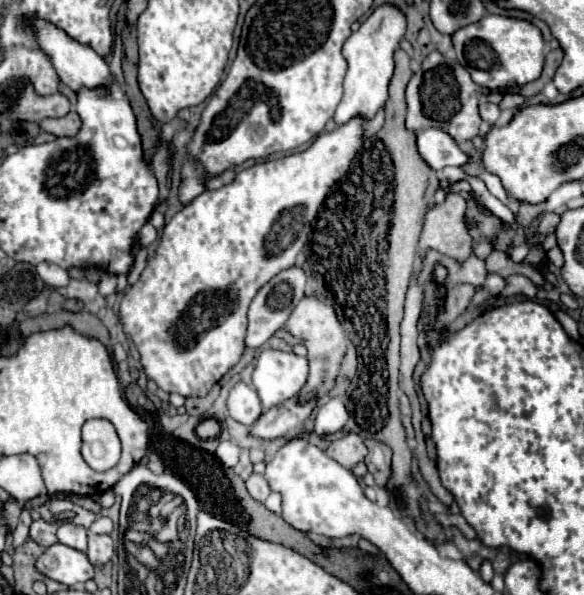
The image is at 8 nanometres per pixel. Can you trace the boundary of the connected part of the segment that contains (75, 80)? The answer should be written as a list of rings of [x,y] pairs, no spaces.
[[[27,21],[27,25],[37,29],[37,39],[39,39],[41,49],[51,57],[51,61],[53,61],[53,65],[57,69],[57,75],[61,77],[61,81],[65,85],[69,85],[75,93],[81,87],[97,89],[97,85],[109,85],[111,73],[107,69],[107,63],[91,47],[85,47],[85,45],[73,41],[69,35],[65,35],[61,29],[57,29],[51,23],[45,23],[45,21]]]

